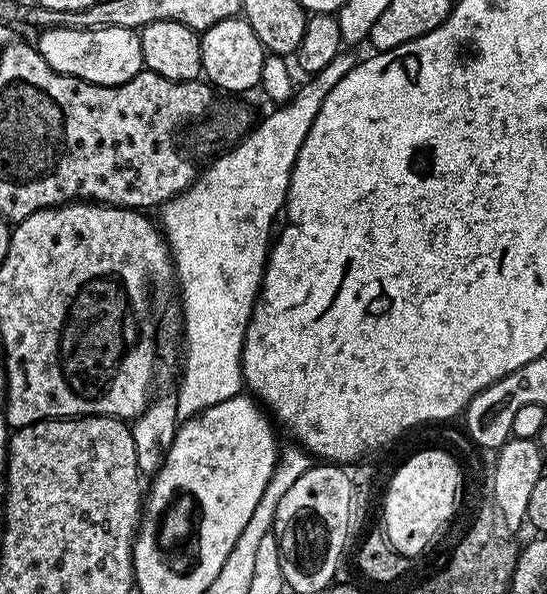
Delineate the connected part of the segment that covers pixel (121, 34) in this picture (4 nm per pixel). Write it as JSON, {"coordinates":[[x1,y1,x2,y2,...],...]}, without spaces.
{"coordinates":[[53,27,38,35,39,55,62,74,92,82,98,86,120,86,144,69,143,53,139,34,129,28,97,28,78,30,77,28]]}

